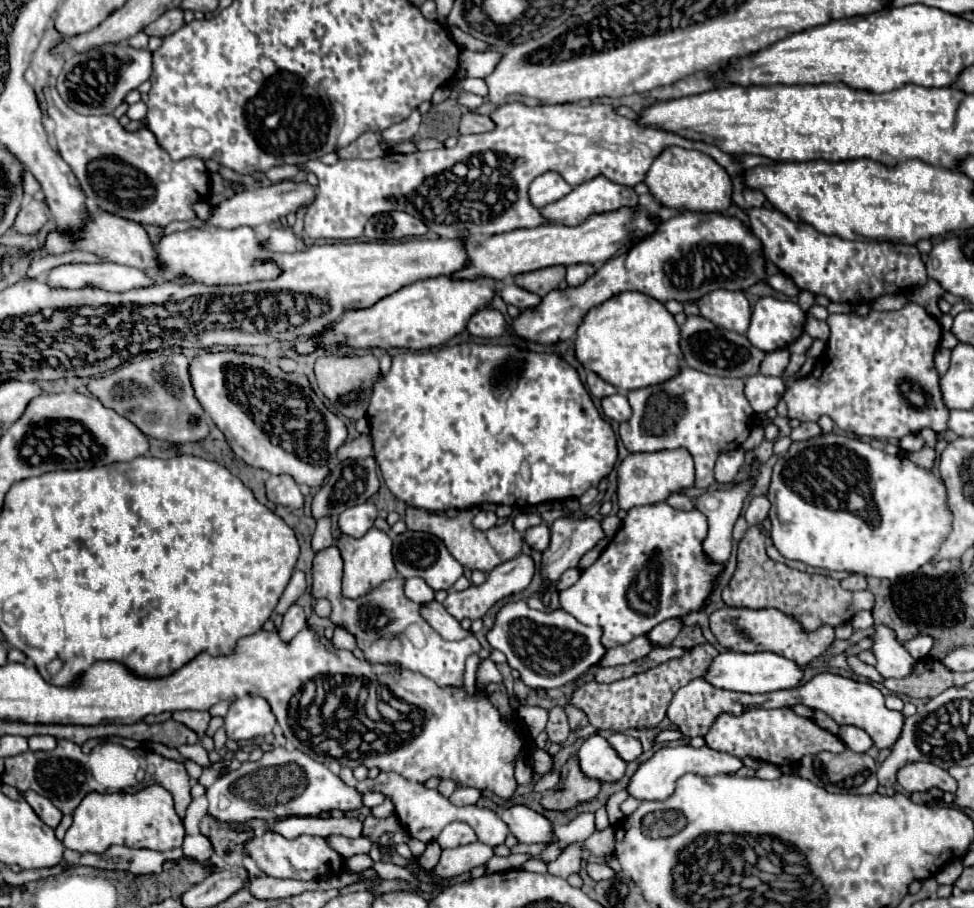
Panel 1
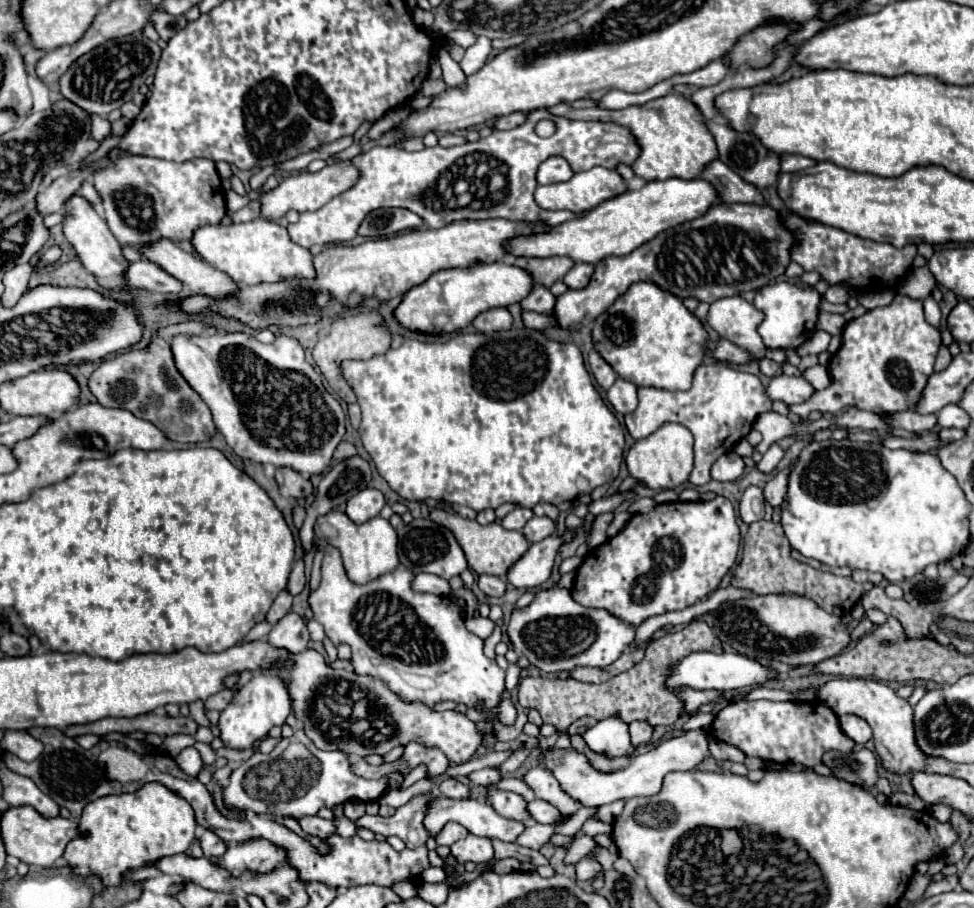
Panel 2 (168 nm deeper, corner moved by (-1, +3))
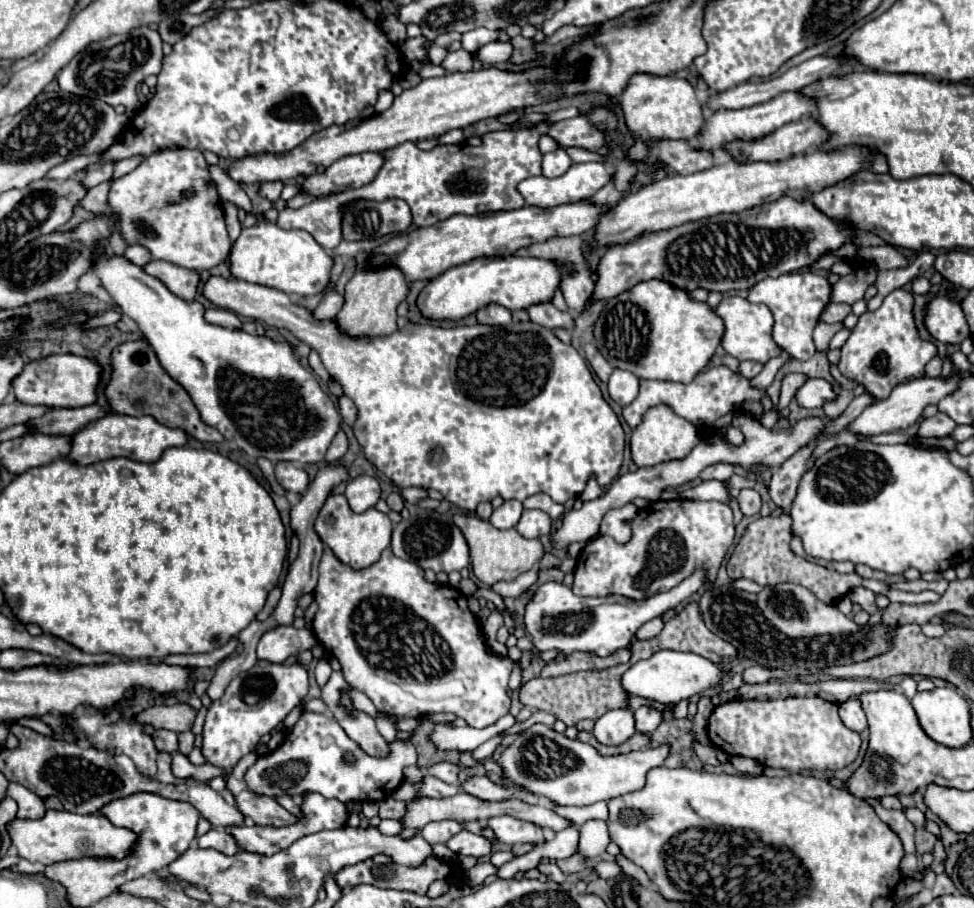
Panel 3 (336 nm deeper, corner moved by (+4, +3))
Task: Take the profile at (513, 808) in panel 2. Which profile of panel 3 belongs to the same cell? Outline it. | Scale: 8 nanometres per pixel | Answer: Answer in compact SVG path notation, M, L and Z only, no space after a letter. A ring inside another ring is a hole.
M471 776L461 784L461 790L467 794L473 794L481 800L489 800L489 802L501 802L511 798L515 786L507 786L507 784L495 784L491 782L487 776Z

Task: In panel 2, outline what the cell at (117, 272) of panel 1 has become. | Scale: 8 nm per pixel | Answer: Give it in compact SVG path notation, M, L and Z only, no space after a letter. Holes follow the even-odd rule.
M148 260L130 262L126 272L126 284L134 290L146 290L146 292L160 292L160 294L178 294L182 290L182 282L172 278L168 272L158 268L156 264Z

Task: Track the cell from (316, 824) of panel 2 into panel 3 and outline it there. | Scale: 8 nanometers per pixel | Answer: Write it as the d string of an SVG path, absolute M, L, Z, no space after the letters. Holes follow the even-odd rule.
M249 788L241 790L235 796L237 810L245 816L245 822L253 822L259 826L289 826L297 822L297 816L287 812L277 804L271 796L261 796Z

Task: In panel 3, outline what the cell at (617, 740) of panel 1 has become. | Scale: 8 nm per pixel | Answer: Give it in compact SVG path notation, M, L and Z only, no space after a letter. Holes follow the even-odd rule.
M641 706L635 710L635 726L637 732L651 734L663 722L663 714L653 706Z

